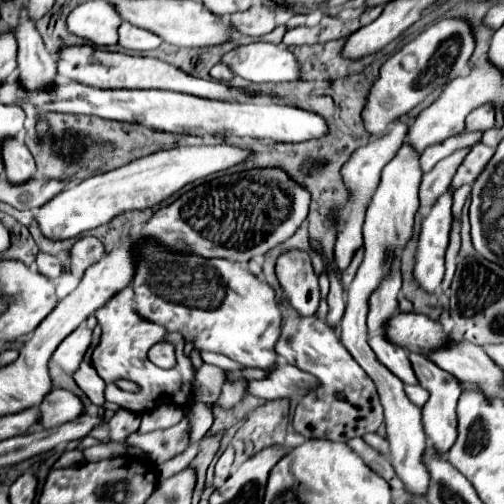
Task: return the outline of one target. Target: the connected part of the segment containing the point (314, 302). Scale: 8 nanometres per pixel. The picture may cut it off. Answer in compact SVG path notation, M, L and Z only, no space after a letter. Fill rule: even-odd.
M289 249L277 257L277 279L289 303L305 317L315 315L319 305L319 283L309 253Z

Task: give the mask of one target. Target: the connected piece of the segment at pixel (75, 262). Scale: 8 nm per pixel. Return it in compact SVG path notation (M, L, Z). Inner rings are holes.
M95 237L77 239L75 245L71 247L71 273L81 279L85 269L97 263L103 255L105 255L105 249L99 239Z

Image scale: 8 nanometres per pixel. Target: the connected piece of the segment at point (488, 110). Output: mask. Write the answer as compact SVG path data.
M481 105L477 107L475 111L471 111L467 115L467 129L477 129L477 131L487 131L493 127L493 121L495 121L495 109L493 105Z

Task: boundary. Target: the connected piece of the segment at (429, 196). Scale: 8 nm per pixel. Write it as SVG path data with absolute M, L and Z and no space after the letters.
M461 149L459 153L453 153L451 157L447 157L445 161L439 161L433 167L433 171L423 175L423 181L419 187L419 201L423 207L431 207L437 201L437 197L449 189L451 179L467 153L469 149Z

